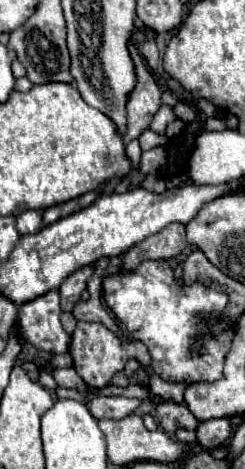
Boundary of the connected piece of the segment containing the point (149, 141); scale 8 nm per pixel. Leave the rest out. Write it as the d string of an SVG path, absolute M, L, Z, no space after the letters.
M146 129L146 131L140 135L138 141L140 141L142 151L148 151L148 149L154 149L154 147L162 147L162 145L166 145L168 137L166 137L166 135L158 135L158 133Z

